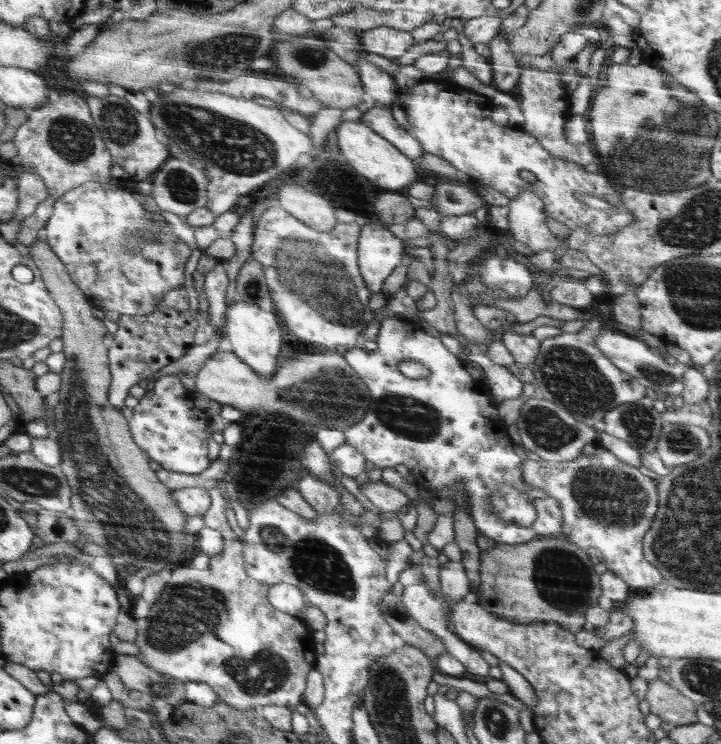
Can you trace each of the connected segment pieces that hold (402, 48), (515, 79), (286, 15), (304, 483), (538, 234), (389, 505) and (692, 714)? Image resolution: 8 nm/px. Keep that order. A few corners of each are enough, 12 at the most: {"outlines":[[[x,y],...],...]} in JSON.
{"outlines":[[[376,27],[363,49],[394,60],[414,44],[411,32]],[[509,37],[488,42],[492,85],[504,93],[518,85],[522,72]],[[296,9],[273,22],[283,37],[322,34],[336,24],[330,18],[311,21]],[[310,474],[298,492],[319,514],[339,506],[339,491]],[[536,193],[511,198],[510,237],[535,253],[559,241],[546,225]],[[382,481],[360,492],[382,512],[401,514],[407,495]],[[662,679],[648,681],[650,712],[677,727],[698,721],[700,704]]]}

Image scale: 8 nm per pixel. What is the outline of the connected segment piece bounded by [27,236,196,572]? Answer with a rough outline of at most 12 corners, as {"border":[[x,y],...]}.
{"border":[[40,236],[63,310],[50,419],[82,538],[188,564],[185,513],[108,402],[104,324]]}

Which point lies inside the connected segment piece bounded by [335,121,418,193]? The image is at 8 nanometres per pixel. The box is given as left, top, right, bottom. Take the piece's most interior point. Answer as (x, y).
(371, 155)

